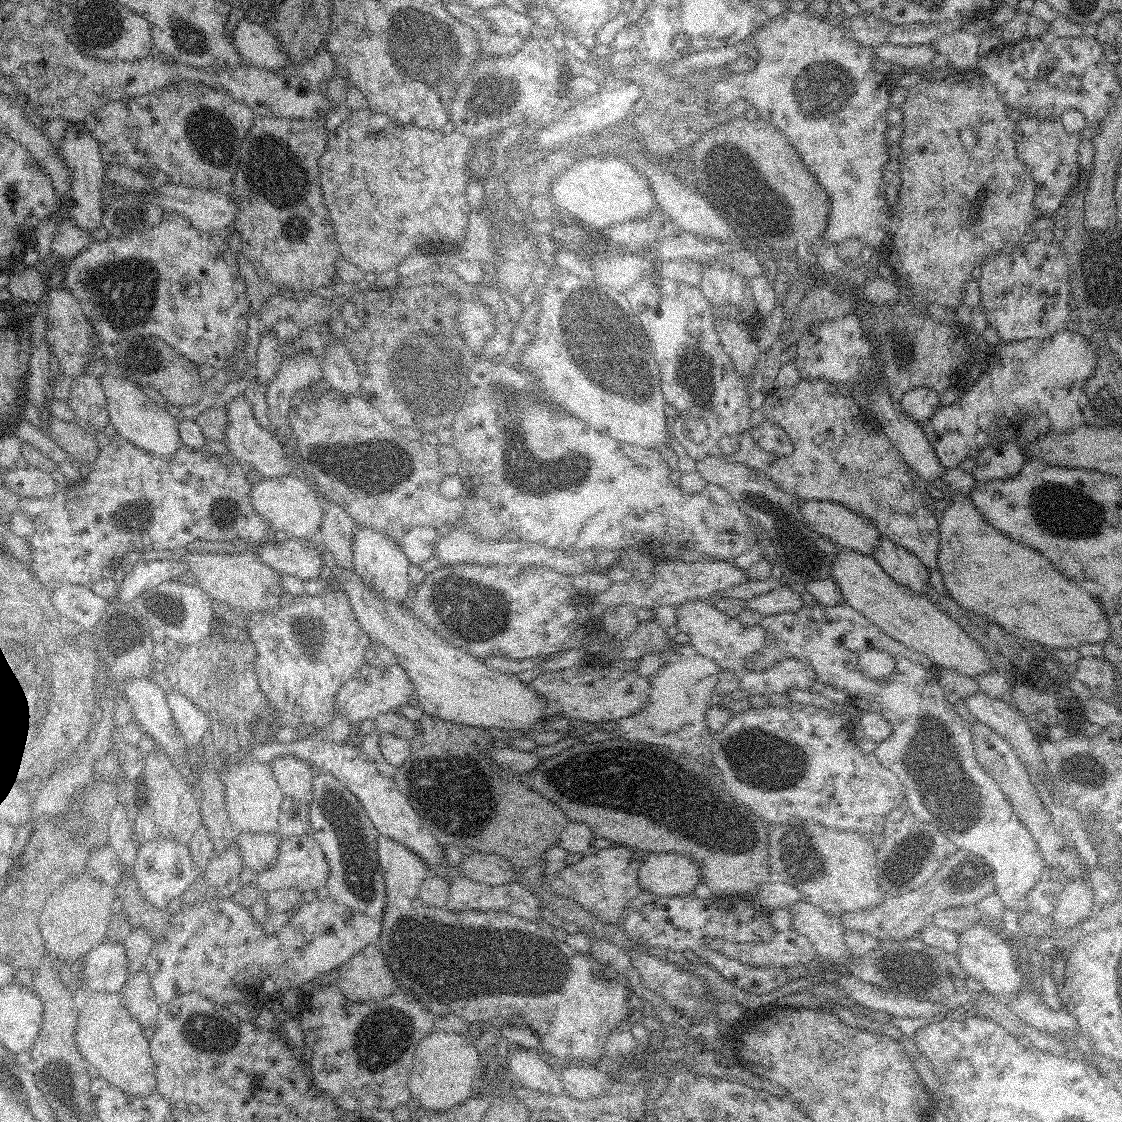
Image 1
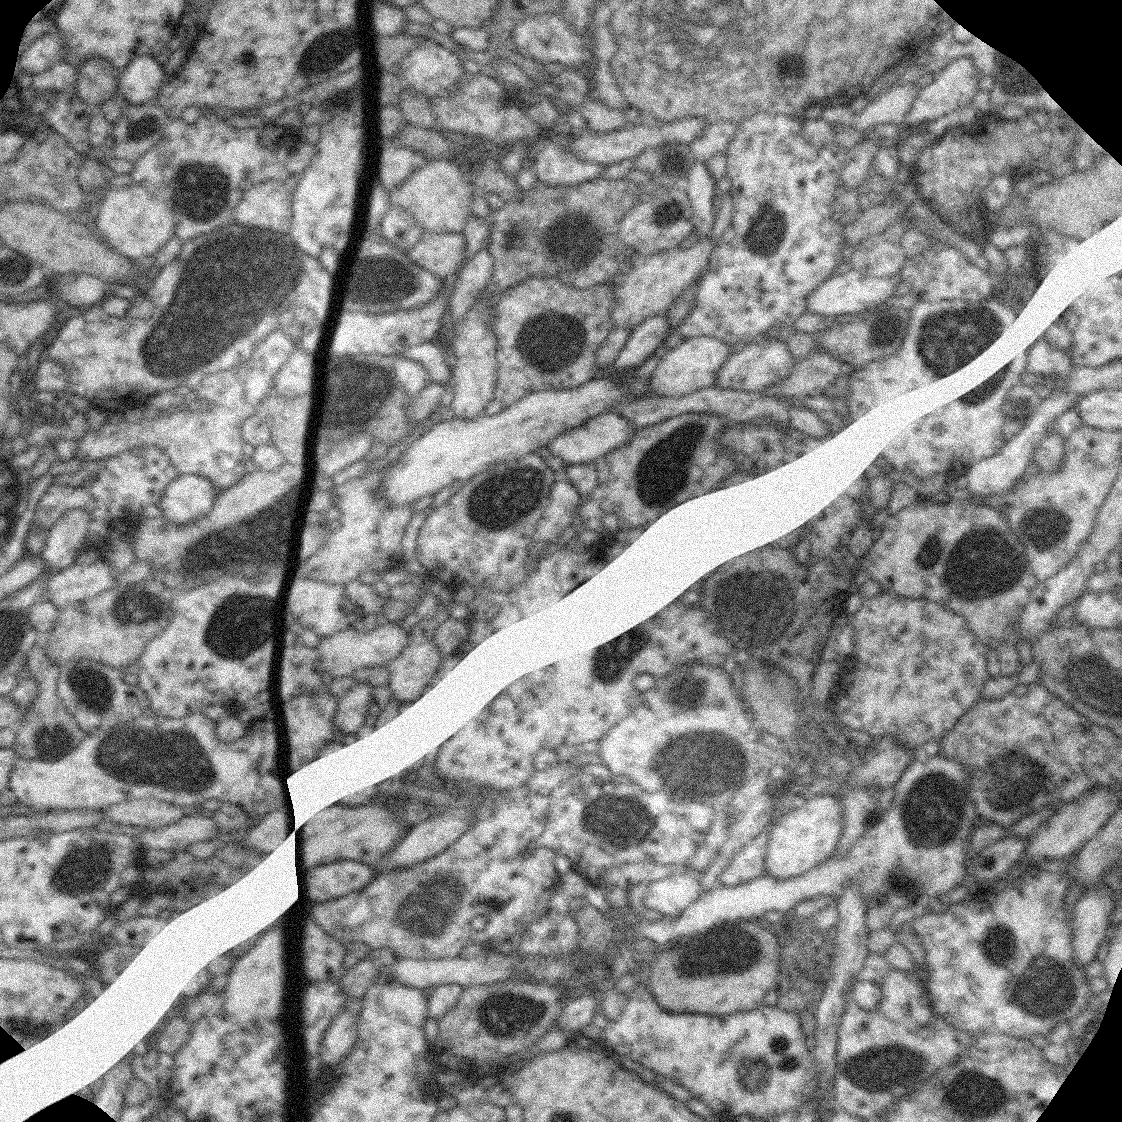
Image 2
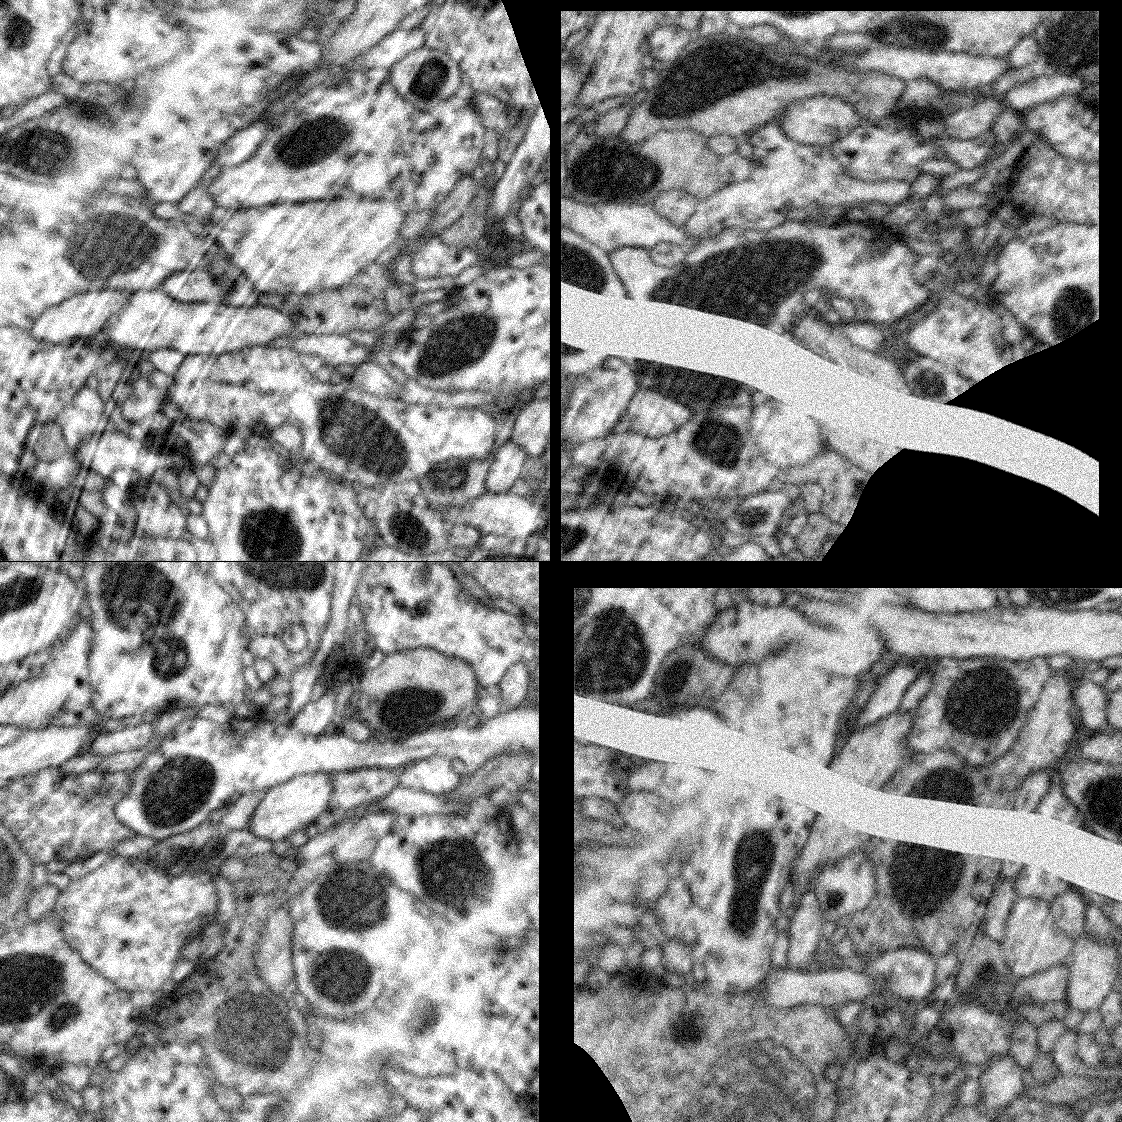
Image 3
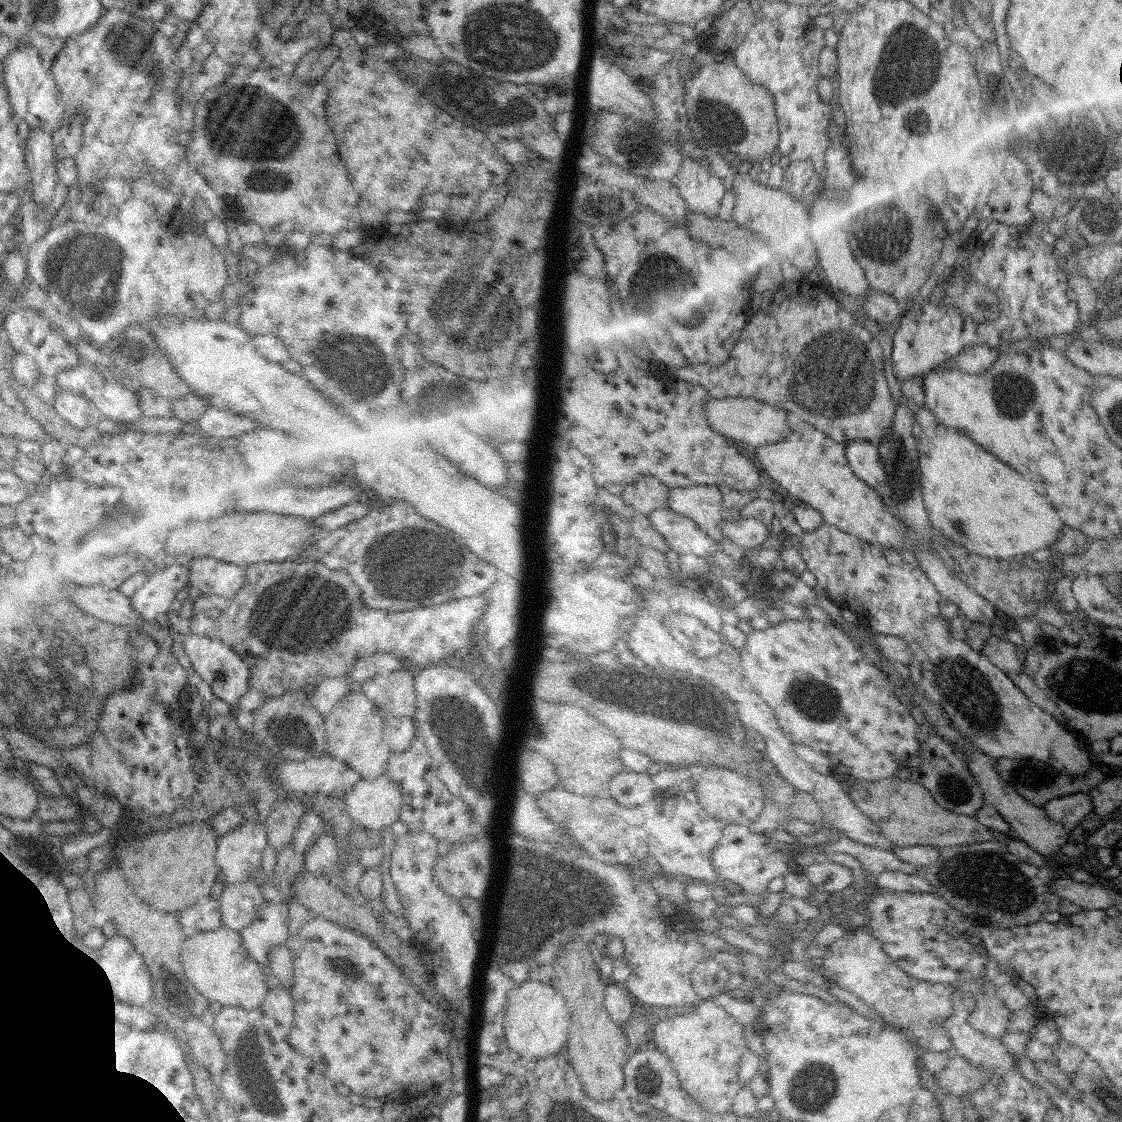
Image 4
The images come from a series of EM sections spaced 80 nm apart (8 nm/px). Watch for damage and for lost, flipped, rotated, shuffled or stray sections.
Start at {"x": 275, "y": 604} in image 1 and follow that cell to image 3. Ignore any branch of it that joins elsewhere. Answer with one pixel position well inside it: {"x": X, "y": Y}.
{"x": 862, "y": 765}

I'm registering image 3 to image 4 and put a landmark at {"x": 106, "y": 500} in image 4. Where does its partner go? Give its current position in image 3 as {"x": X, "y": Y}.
{"x": 727, "y": 857}

